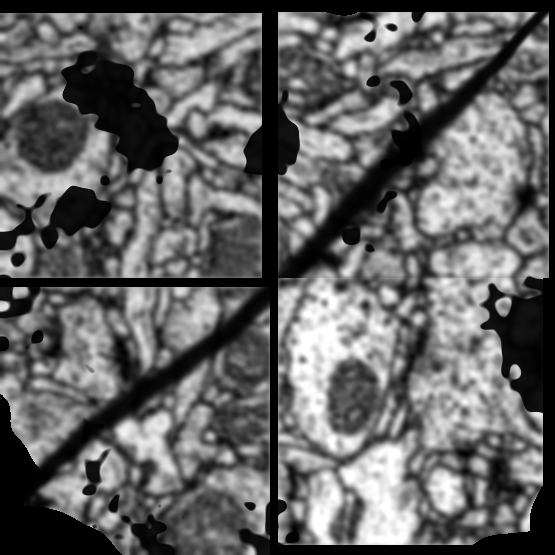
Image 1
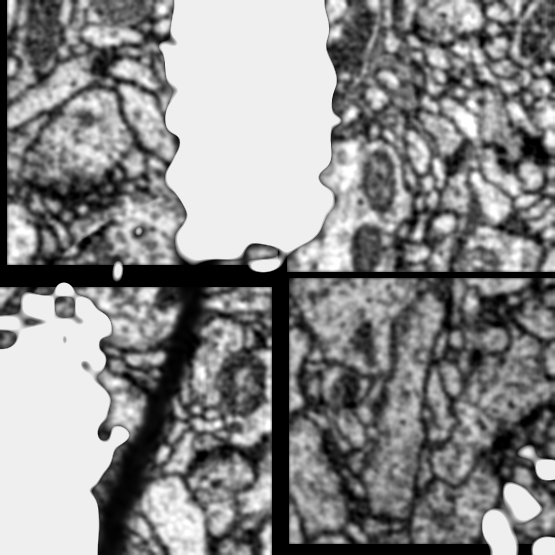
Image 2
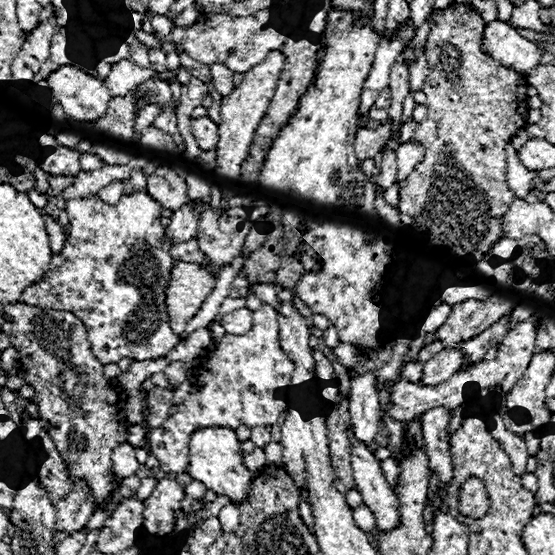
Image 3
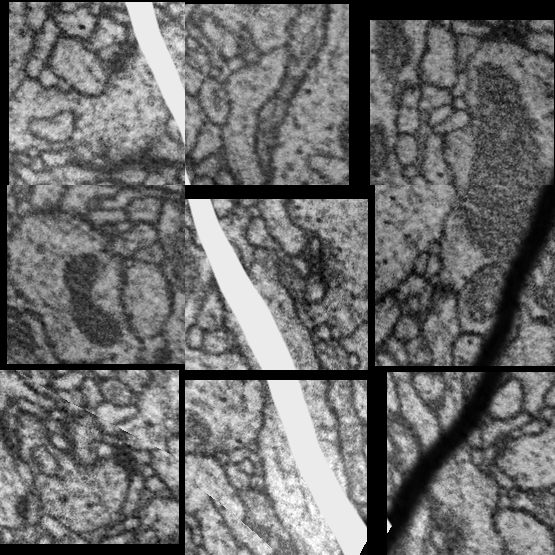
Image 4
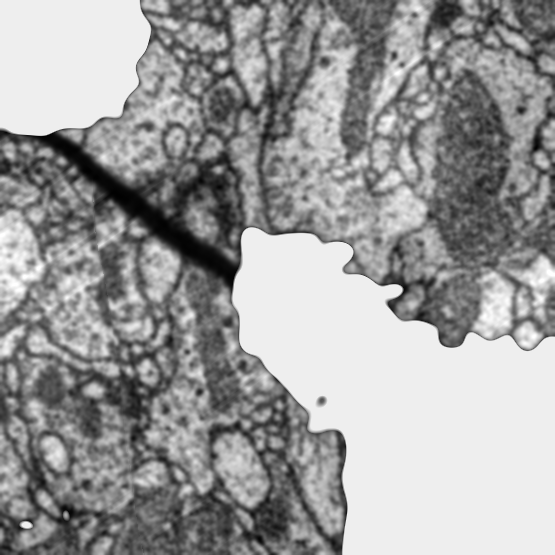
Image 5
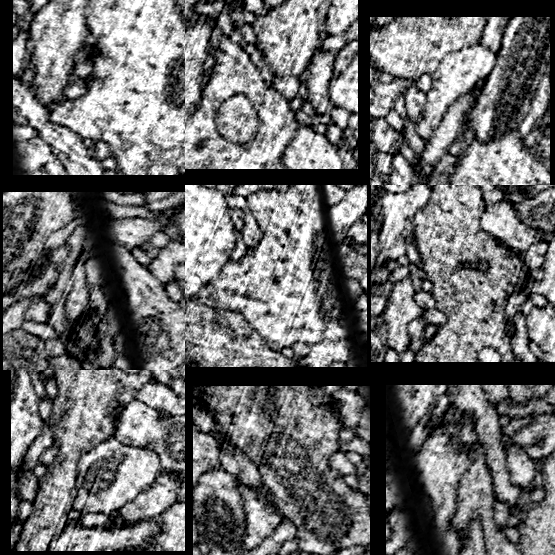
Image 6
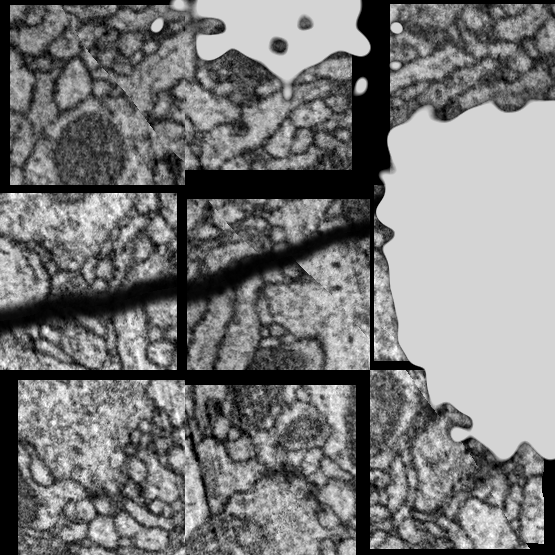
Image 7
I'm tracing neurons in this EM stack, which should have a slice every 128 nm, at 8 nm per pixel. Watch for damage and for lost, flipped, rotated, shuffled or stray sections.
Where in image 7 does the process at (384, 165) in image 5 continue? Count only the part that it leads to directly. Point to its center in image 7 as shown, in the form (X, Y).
(309, 115)

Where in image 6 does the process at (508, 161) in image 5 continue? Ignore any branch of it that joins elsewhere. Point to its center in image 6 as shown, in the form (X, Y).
(448, 232)

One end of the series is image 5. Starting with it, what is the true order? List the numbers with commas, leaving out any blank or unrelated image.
5, 4, 3, 6, 2, 7, 1

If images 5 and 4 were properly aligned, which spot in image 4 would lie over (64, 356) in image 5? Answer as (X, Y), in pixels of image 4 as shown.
(30, 353)

